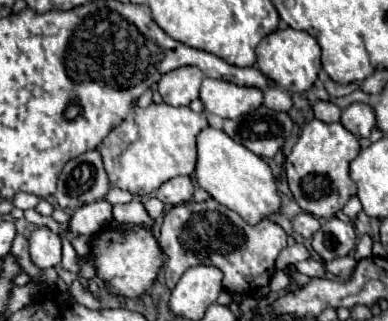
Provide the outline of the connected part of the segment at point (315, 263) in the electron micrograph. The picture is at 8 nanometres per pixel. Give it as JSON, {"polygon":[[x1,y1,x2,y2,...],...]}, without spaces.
{"polygon":[[308,258,304,262,298,262,296,264,296,270,302,272,302,274,306,274,306,276,310,276,310,278,324,278,326,276,326,268,324,268,322,260]]}

